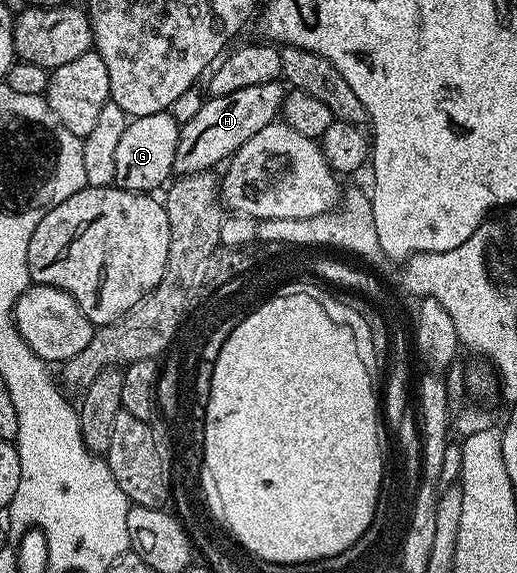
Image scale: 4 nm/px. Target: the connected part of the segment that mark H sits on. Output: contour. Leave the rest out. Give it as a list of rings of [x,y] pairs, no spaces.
[[[265,82],[261,86],[245,86],[245,90],[233,90],[233,94],[211,96],[200,103],[193,118],[182,121],[175,155],[176,177],[209,172],[218,169],[231,159],[235,152],[253,134],[265,130],[265,126],[276,123],[283,108],[285,88],[279,82]]]

